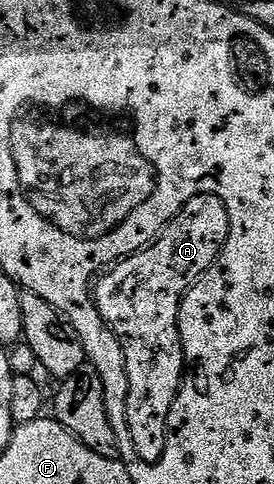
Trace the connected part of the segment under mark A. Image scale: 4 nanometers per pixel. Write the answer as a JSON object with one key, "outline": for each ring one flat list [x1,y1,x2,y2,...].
{"outline":[[201,193,163,226,150,245,115,262,95,282,95,305,122,347,123,401,130,445,134,454,149,465,158,462,166,450,168,415,185,376,178,325,182,296,214,264,229,233,227,205,215,193]]}

